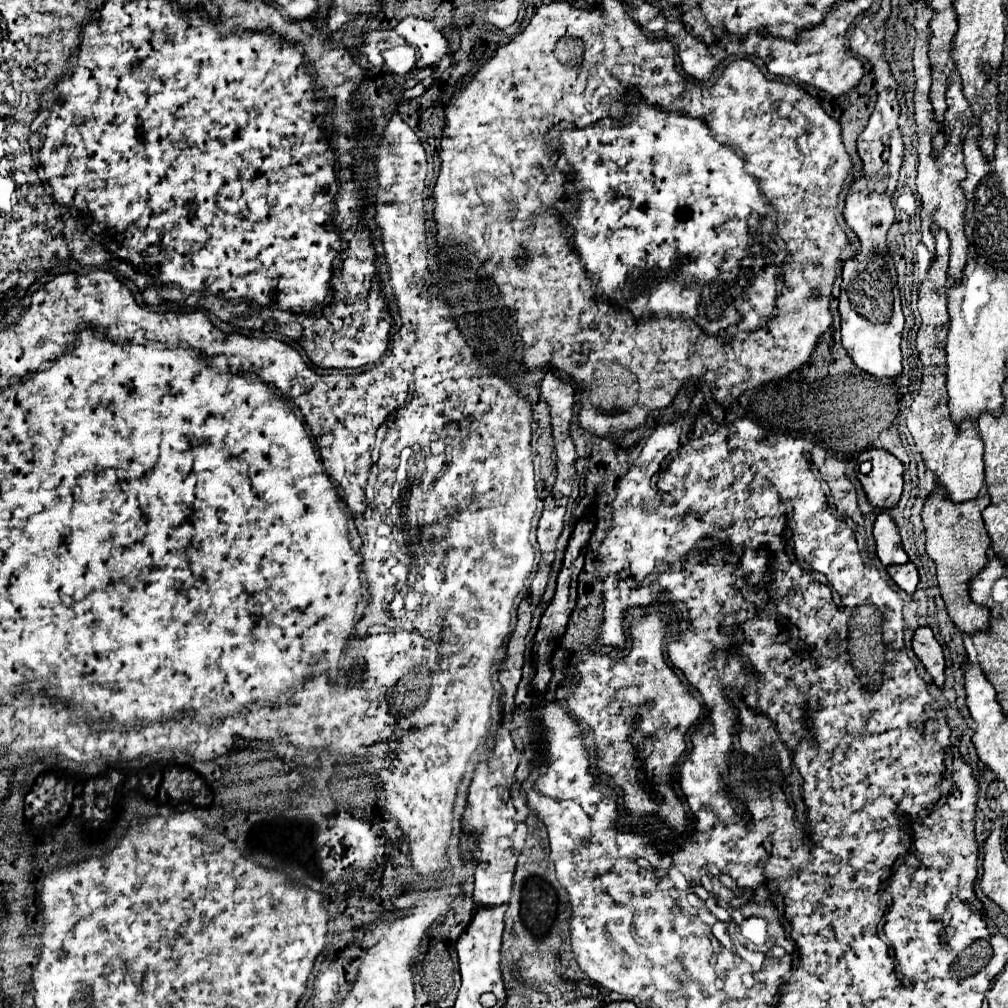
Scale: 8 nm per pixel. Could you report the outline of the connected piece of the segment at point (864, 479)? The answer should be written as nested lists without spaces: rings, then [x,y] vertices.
[[[869,448],[859,456],[859,462],[873,462],[873,470],[869,474],[861,474],[857,470],[857,478],[867,492],[871,506],[891,508],[899,502],[903,490],[903,464],[889,452],[881,448]]]

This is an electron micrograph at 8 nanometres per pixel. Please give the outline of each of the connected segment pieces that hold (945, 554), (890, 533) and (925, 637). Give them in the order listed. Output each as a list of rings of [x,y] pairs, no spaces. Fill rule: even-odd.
[[[941,484],[935,486],[935,490],[929,494],[925,508],[921,512],[923,524],[925,524],[925,546],[929,558],[937,566],[937,578],[941,596],[947,604],[947,612],[953,618],[955,626],[961,632],[977,632],[985,630],[989,626],[989,610],[985,606],[979,606],[969,596],[969,582],[971,578],[981,572],[981,568],[987,564],[987,550],[989,550],[989,534],[985,532],[985,524],[981,518],[981,512],[989,504],[989,494],[977,496],[969,502],[953,502],[947,500],[945,488]]]
[[[881,512],[877,516],[873,536],[877,542],[877,556],[885,566],[909,562],[909,556],[905,554],[905,550],[901,546],[901,536],[899,536],[897,524],[891,520],[889,514]]]
[[[921,626],[913,636],[913,652],[923,662],[925,670],[933,676],[933,682],[941,688],[945,682],[945,660],[939,642],[933,638],[929,626]]]

